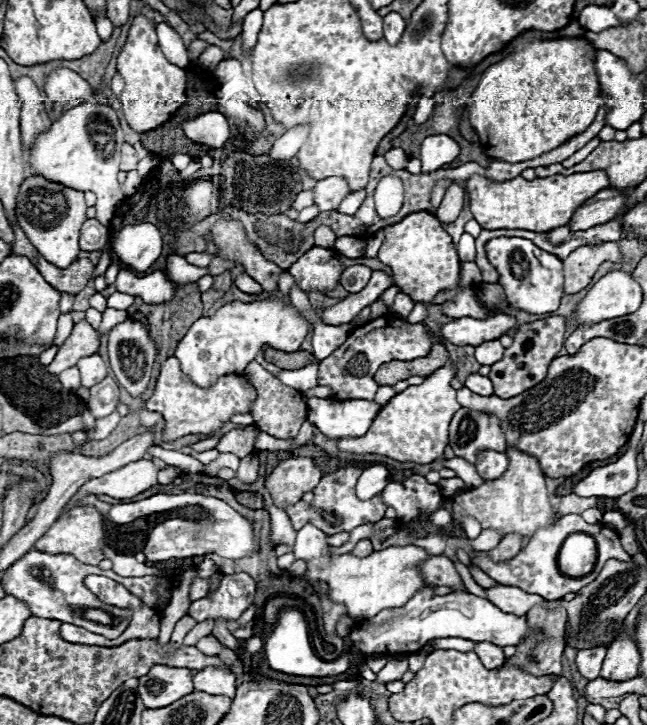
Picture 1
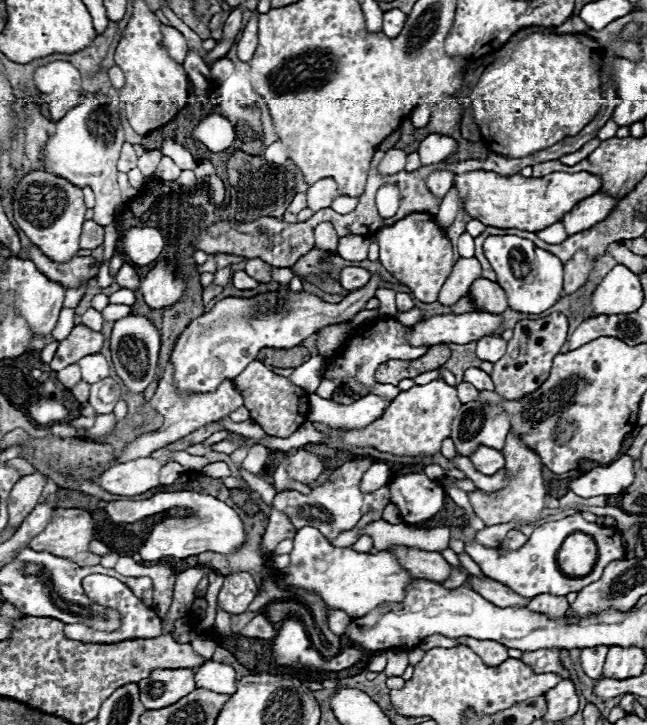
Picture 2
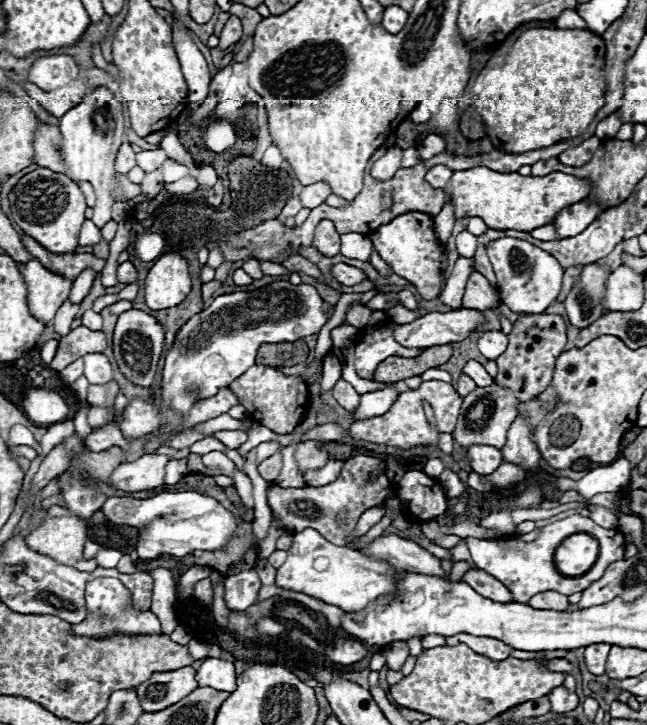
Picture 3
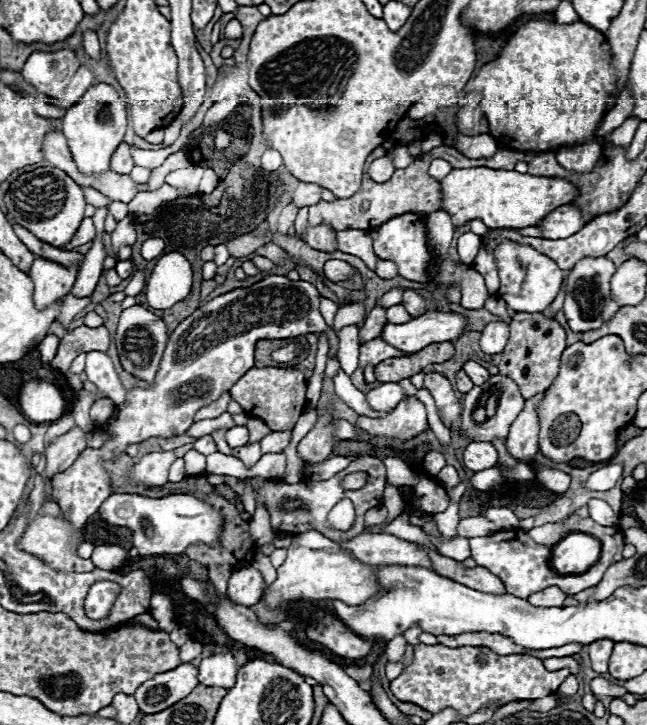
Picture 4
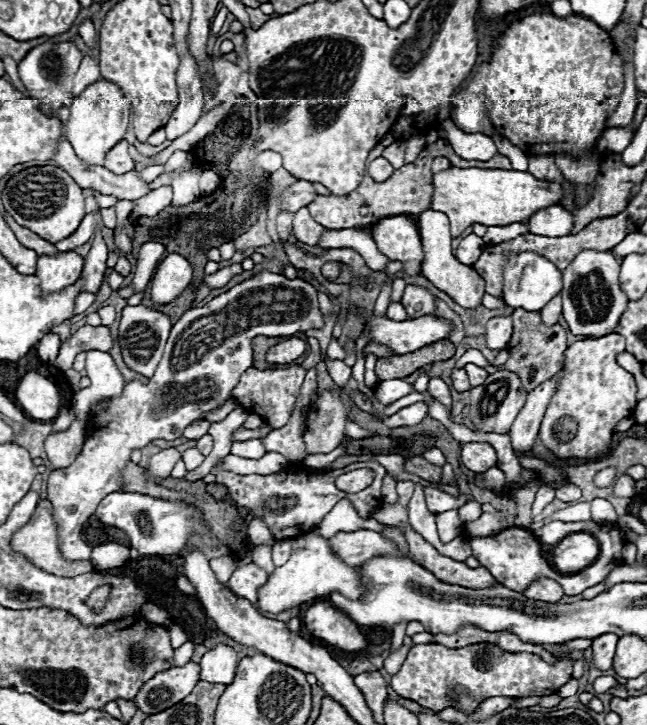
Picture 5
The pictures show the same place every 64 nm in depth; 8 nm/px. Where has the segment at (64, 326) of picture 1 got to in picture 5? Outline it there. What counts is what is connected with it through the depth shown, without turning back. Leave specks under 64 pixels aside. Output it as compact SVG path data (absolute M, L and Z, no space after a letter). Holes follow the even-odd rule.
M82 292L78 298L76 298L76 314L82 314L82 312L86 312L90 306L92 306L92 302L96 300L96 294L92 294L92 292Z

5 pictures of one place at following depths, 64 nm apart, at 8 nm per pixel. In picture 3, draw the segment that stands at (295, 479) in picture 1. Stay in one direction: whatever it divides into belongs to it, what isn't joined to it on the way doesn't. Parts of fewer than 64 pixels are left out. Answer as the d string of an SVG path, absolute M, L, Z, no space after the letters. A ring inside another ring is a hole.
M306 440L296 446L296 460L302 474L306 470L322 468L328 462L328 452L326 448L322 448L324 444L326 442L320 442L320 440Z

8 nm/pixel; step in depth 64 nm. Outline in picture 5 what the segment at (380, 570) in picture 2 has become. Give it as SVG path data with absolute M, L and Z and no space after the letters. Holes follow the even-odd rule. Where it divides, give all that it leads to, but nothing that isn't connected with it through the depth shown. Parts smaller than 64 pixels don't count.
M310 532L300 534L292 538L292 556L284 566L278 566L266 580L264 586L258 590L258 602L256 608L260 612L270 612L270 614L280 614L288 608L296 608L302 602L316 600L316 598L326 598L332 592L342 592L346 598L360 598L364 594L364 588L360 584L358 568L346 566L336 554L330 552L328 542L320 536L314 536Z

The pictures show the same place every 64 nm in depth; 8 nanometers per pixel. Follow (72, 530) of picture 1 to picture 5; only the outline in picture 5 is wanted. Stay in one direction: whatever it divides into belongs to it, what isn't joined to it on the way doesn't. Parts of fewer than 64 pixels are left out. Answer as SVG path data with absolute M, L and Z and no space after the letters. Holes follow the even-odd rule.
M40 500L34 514L32 514L32 518L12 534L10 548L12 548L12 552L20 552L20 556L28 558L32 562L32 566L36 566L44 572L52 572L56 576L80 576L80 574L92 572L92 564L88 560L70 562L70 560L64 560L60 556L58 538L56 538L56 524L52 520L52 506L50 506L48 500Z

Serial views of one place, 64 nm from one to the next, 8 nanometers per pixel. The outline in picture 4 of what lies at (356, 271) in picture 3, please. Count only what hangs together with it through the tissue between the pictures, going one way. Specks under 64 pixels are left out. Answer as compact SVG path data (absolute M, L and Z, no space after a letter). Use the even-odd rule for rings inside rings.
M328 260L324 264L324 276L332 282L338 282L338 280L346 280L352 272L356 272L348 262L344 260Z

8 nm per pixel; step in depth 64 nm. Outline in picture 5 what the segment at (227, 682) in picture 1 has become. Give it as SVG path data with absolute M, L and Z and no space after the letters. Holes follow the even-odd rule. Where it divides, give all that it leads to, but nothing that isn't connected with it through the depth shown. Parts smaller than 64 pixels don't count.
M216 644L200 660L200 668L202 668L200 680L232 684L236 666L238 666L236 650L232 646L228 646L228 644Z

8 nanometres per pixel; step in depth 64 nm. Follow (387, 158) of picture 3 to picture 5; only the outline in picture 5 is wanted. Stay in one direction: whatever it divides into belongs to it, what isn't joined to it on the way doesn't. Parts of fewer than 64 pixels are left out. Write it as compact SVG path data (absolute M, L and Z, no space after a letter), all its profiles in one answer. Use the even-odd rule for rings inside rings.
M376 158L368 166L368 174L374 178L374 182L380 182L380 176L382 176L382 182L384 182L384 178L388 180L392 176L392 172L394 172L394 168L386 158Z

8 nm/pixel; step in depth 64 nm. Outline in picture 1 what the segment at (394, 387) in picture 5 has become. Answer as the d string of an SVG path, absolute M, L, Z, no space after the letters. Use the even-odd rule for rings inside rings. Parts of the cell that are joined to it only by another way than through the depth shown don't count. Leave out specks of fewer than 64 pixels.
M310 398L308 420L328 438L342 440L350 436L362 436L370 428L380 408L382 406L374 400Z

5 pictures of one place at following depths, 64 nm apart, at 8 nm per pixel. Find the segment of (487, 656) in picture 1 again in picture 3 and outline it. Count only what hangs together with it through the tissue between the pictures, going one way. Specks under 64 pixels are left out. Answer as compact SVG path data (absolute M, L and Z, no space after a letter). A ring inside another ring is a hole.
M456 634L446 638L446 644L468 644L474 652L490 656L492 660L504 660L512 654L512 646L504 644L502 640L496 638L486 638L486 636L472 636L472 634Z

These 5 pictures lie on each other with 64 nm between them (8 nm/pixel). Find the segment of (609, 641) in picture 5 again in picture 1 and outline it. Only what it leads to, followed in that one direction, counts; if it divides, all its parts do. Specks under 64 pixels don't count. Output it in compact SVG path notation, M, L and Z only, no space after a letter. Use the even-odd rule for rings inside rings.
M598 646L598 648L588 648L588 650L578 650L576 656L576 666L580 670L580 674L588 680L596 680L600 676L600 668L606 656L606 646Z

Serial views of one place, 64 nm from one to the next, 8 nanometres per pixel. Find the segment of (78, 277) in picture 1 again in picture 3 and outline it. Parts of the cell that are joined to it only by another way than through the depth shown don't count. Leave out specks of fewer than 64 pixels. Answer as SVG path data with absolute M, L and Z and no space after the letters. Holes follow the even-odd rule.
M22 234L22 242L28 248L28 252L36 260L40 260L46 268L50 268L52 272L58 272L58 274L62 274L62 276L66 276L70 280L74 280L84 268L94 268L96 272L100 272L104 268L104 264L106 264L106 260L94 258L90 254L74 254L74 252L70 252L70 254L56 256L56 254L48 252L44 246L40 246L36 240L32 240L28 234Z

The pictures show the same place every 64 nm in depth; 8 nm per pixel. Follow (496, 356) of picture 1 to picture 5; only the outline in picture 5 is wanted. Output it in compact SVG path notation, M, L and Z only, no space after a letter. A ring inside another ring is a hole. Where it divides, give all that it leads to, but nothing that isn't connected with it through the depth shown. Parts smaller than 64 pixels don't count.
M496 316L492 320L488 320L486 324L486 344L492 350L504 350L508 348L508 340L512 338L512 316Z

